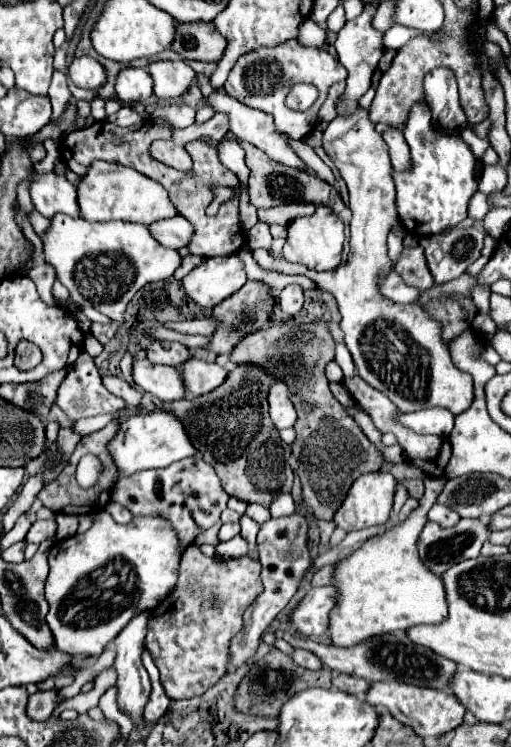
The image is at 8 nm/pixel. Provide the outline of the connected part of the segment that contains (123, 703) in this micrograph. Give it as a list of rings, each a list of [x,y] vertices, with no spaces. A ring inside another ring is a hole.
[[[153,608],[139,612],[137,616],[133,616],[133,620],[119,632],[119,636],[113,640],[115,648],[117,648],[117,658],[115,658],[115,668],[119,674],[117,680],[117,688],[119,688],[119,696],[117,696],[117,704],[119,708],[123,708],[131,720],[137,720],[143,716],[143,706],[147,702],[149,696],[149,676],[147,670],[141,664],[141,652],[145,650],[145,636],[147,636],[147,626],[149,626],[149,616],[153,614]]]

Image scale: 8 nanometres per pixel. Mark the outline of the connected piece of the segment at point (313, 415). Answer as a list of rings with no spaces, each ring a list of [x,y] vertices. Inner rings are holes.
[[[285,324],[285,326],[265,326],[261,332],[253,332],[237,344],[231,352],[231,360],[253,362],[269,368],[277,374],[277,380],[287,380],[293,388],[293,404],[297,408],[295,432],[297,440],[293,444],[293,454],[299,460],[297,476],[301,480],[303,500],[313,510],[315,518],[333,520],[333,512],[343,502],[353,480],[367,472],[391,472],[395,482],[401,484],[403,478],[425,478],[419,468],[401,464],[387,464],[381,450],[377,450],[345,408],[333,398],[329,382],[325,378],[325,366],[335,358],[335,342],[325,324]]]

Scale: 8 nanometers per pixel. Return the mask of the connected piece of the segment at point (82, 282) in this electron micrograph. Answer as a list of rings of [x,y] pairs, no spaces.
[[[57,214],[53,216],[49,228],[39,238],[43,242],[45,260],[55,268],[57,280],[71,292],[71,302],[77,306],[93,306],[101,314],[115,320],[119,326],[125,324],[125,308],[129,300],[135,296],[135,292],[149,282],[159,282],[169,278],[175,272],[175,268],[181,264],[181,256],[175,250],[163,248],[153,240],[147,226],[133,222],[121,222],[121,220],[87,222],[83,218]]]

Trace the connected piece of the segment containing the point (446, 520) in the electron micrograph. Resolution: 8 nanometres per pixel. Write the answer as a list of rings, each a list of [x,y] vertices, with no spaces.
[[[433,504],[433,508],[429,510],[429,520],[435,520],[435,522],[439,522],[441,526],[451,526],[453,522],[457,522],[457,514],[453,512],[453,510],[449,510],[449,508],[445,508],[445,504]]]

